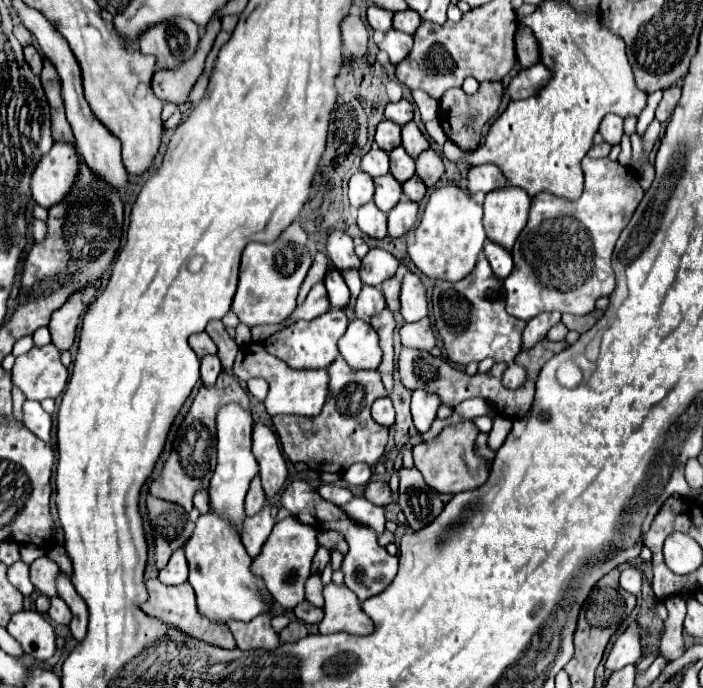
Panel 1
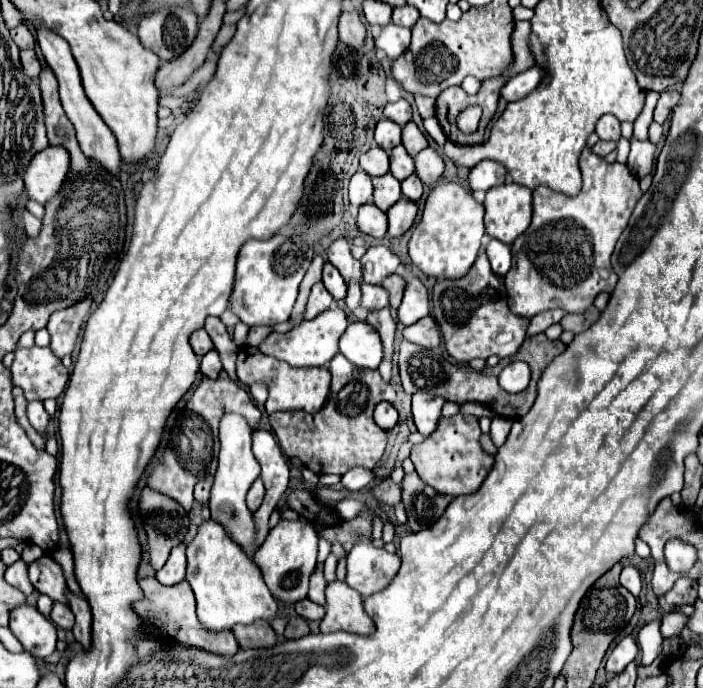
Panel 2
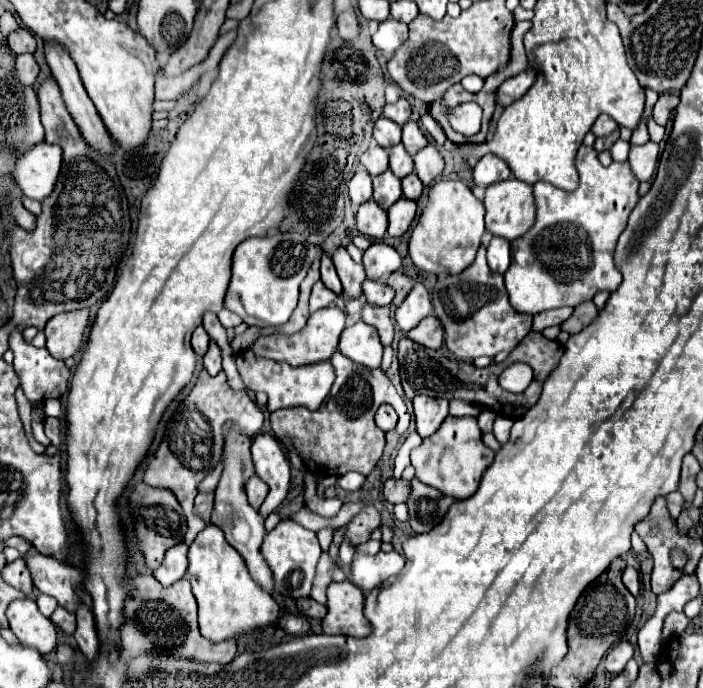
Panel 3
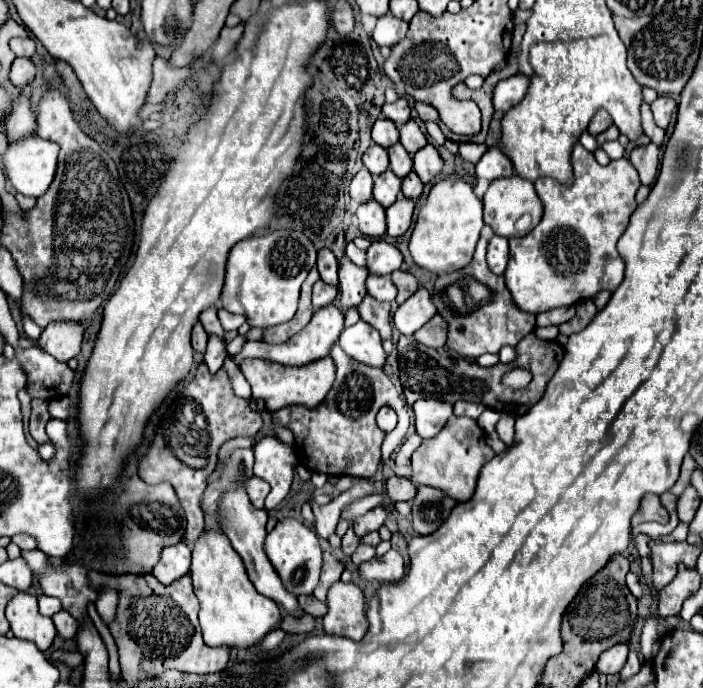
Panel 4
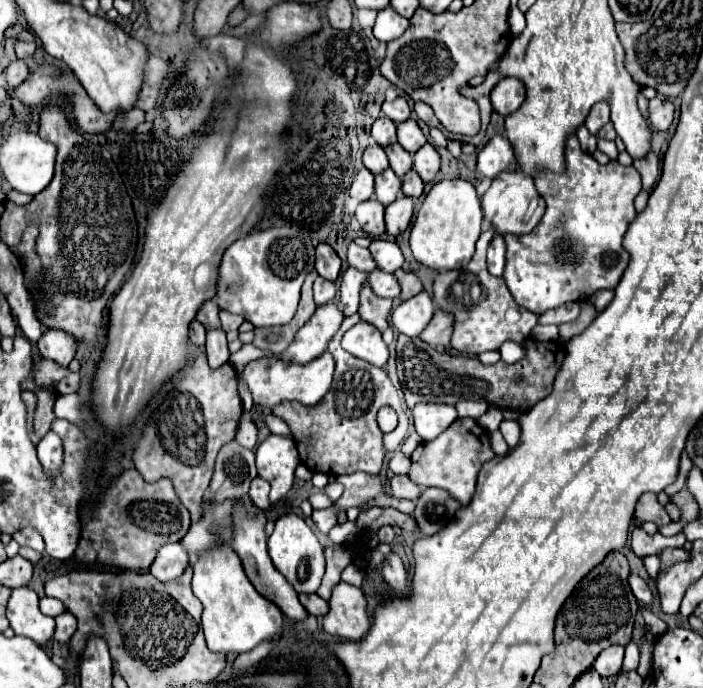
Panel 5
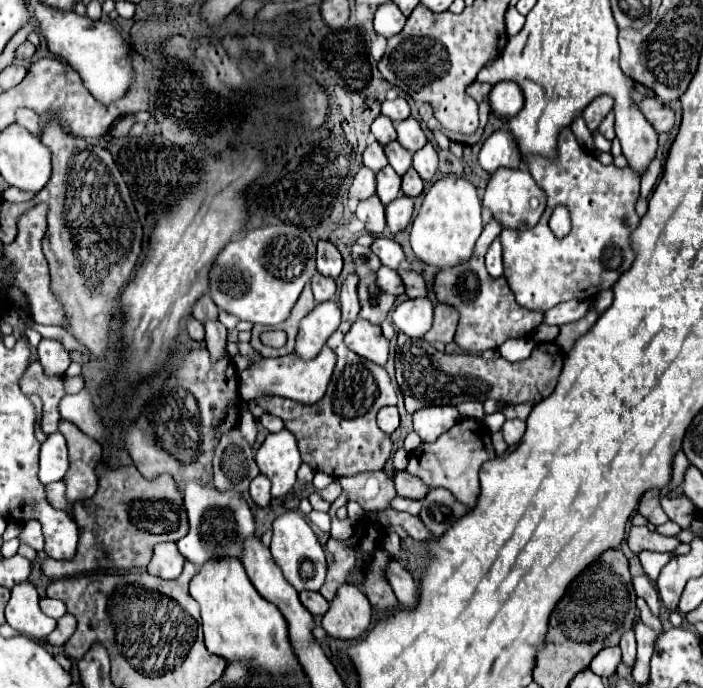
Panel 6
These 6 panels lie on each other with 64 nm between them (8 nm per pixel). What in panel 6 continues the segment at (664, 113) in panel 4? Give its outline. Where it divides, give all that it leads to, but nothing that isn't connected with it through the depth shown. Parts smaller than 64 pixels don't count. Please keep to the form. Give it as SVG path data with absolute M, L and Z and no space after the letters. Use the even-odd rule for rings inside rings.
M644 98L638 108L656 128L656 132L670 132L674 128L674 112L668 106L660 104L656 98Z

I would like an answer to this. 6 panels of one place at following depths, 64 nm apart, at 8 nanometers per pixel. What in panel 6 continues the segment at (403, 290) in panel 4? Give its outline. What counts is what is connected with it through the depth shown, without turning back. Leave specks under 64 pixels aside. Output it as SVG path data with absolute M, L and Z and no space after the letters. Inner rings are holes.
M398 272L404 286L406 286L406 296L408 298L424 298L428 294L426 290L426 282L418 272Z

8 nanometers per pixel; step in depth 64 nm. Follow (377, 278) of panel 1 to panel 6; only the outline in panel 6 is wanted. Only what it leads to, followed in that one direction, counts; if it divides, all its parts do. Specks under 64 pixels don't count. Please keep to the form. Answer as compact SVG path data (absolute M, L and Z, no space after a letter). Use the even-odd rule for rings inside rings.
M378 236L370 248L372 248L372 252L380 258L380 262L382 262L384 266L388 266L388 268L398 268L398 264L404 260L402 246L400 246L394 238Z

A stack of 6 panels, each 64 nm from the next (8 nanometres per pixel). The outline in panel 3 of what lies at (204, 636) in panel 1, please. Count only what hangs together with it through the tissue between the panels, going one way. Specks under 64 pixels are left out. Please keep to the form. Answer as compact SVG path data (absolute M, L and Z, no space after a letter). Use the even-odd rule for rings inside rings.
M142 574L126 580L130 586L130 596L124 602L124 624L120 626L122 660L128 664L138 656L174 656L184 660L194 660L200 664L228 664L236 656L236 640L226 640L212 644L200 636L196 622L196 598L190 590L186 578L164 588L152 574Z

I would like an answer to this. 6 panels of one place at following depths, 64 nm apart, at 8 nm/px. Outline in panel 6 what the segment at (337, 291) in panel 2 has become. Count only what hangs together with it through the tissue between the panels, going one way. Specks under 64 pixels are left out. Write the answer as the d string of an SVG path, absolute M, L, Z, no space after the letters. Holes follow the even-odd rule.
M320 240L318 242L316 266L318 266L320 274L332 276L332 278L338 278L338 274L342 272L342 256L330 240Z

